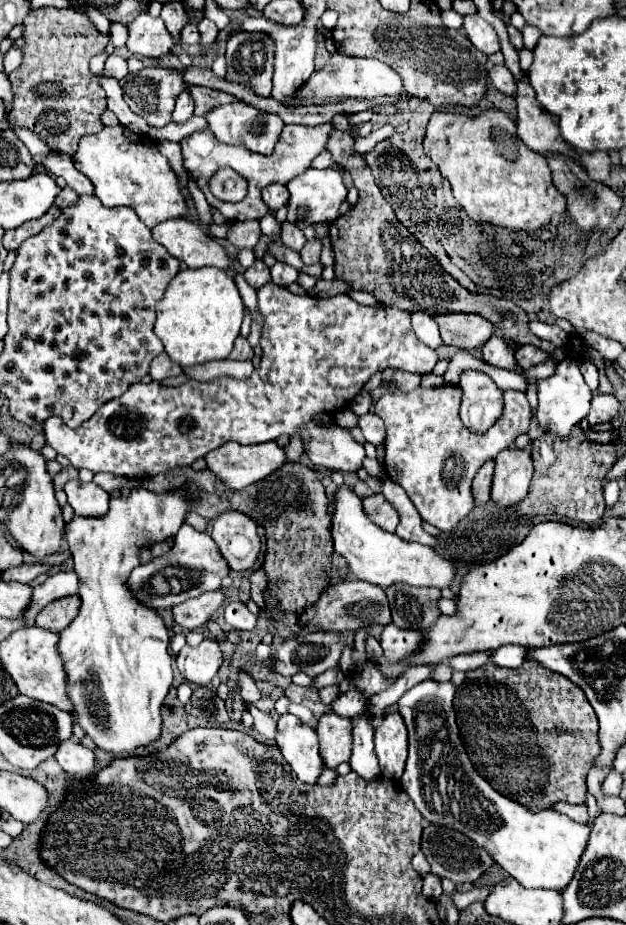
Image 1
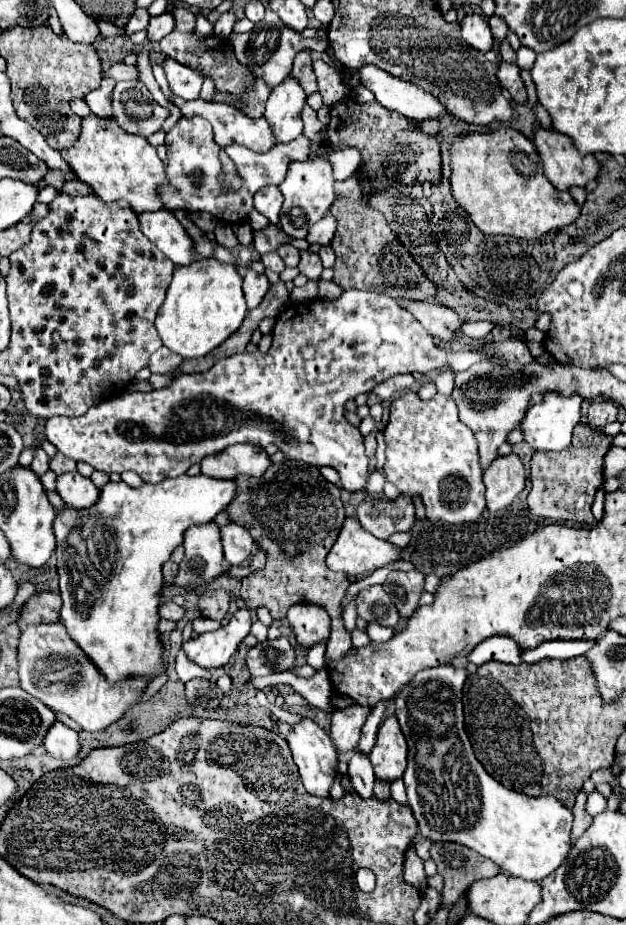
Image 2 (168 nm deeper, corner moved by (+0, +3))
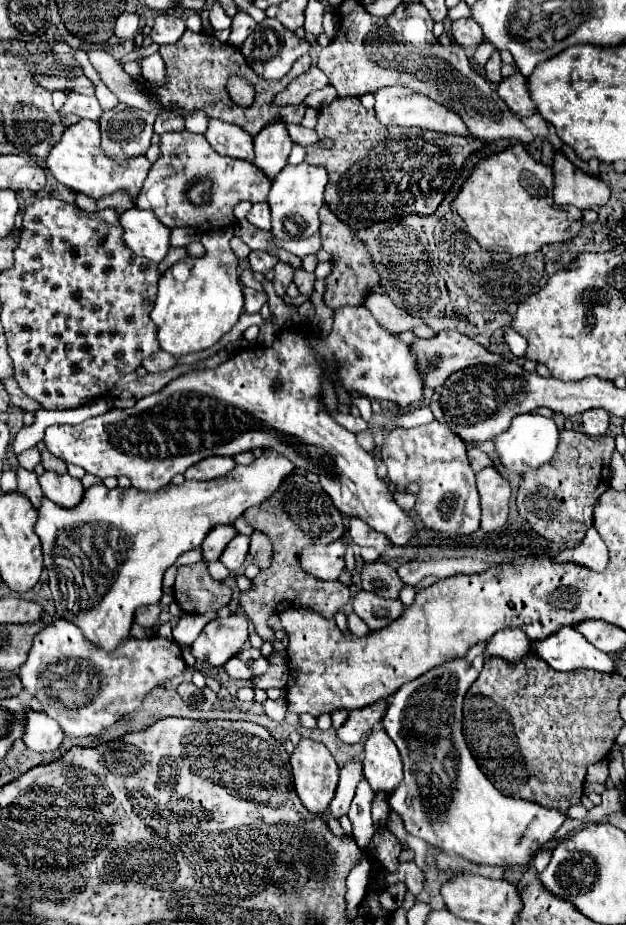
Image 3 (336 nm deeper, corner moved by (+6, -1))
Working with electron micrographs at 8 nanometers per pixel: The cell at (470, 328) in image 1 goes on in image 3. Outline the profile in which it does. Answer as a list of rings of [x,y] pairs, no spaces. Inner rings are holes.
[[[372,292],[372,294],[364,296],[362,306],[366,306],[370,310],[370,314],[376,318],[376,322],[388,332],[404,332],[404,330],[412,330],[414,326],[424,324],[424,322],[420,322],[420,318],[412,318],[412,316],[404,314],[404,310],[400,310],[398,306],[388,302],[388,298],[384,298],[384,294],[380,294],[380,292]]]

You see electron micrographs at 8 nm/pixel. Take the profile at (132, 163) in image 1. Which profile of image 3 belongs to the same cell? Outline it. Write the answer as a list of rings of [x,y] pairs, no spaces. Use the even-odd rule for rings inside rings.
[[[80,120],[78,124],[72,124],[64,130],[62,138],[56,142],[56,146],[52,148],[52,152],[46,158],[46,168],[66,188],[70,188],[74,192],[82,192],[92,198],[102,198],[116,190],[126,190],[136,198],[142,188],[142,182],[150,170],[150,162],[146,160],[146,156],[140,156],[140,158],[132,158],[132,162],[124,162],[124,164],[116,166],[116,162],[106,158],[106,154],[100,148],[98,124]]]

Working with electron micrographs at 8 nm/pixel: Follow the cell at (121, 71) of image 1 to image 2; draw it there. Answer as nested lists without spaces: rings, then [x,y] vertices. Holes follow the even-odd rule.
[[[104,76],[100,88],[98,88],[98,90],[92,90],[92,92],[84,98],[86,104],[90,106],[90,110],[92,110],[96,116],[100,116],[100,118],[110,118],[110,116],[112,116],[112,106],[110,106],[108,96],[110,96],[114,84],[116,84],[114,78]]]

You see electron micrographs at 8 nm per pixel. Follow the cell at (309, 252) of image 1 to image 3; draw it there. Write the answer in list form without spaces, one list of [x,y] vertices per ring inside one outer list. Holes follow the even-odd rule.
[[[304,268],[296,270],[296,274],[294,274],[294,284],[298,286],[298,292],[300,292],[300,294],[310,296],[310,294],[312,294],[312,288],[314,288],[314,282],[316,282],[316,276],[314,276],[314,274],[308,274]]]

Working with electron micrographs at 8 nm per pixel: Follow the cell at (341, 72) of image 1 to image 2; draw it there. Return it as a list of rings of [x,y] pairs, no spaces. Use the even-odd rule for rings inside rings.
[[[366,64],[358,70],[356,76],[360,86],[366,86],[368,90],[374,92],[378,104],[406,118],[426,120],[426,118],[438,118],[446,114],[438,98],[434,98],[432,94],[428,94],[426,90],[422,90],[412,82],[406,82],[402,78],[396,78],[380,70],[378,66]]]

